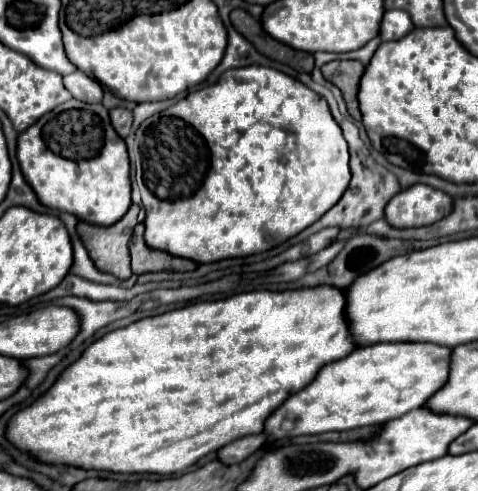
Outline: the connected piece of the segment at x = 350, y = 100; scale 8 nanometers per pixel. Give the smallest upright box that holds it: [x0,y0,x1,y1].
[321,60,365,120]

